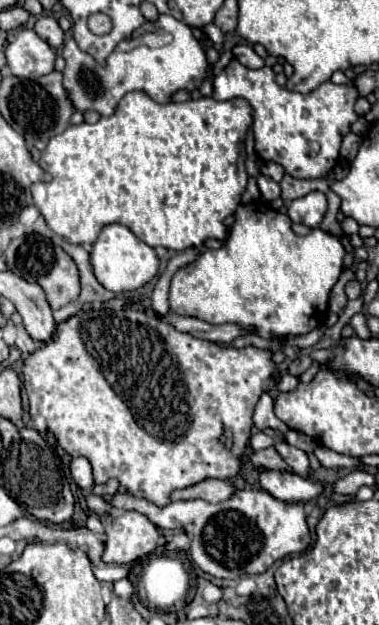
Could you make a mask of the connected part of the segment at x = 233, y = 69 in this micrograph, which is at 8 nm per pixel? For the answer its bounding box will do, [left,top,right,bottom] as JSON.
[214,58,358,178]

